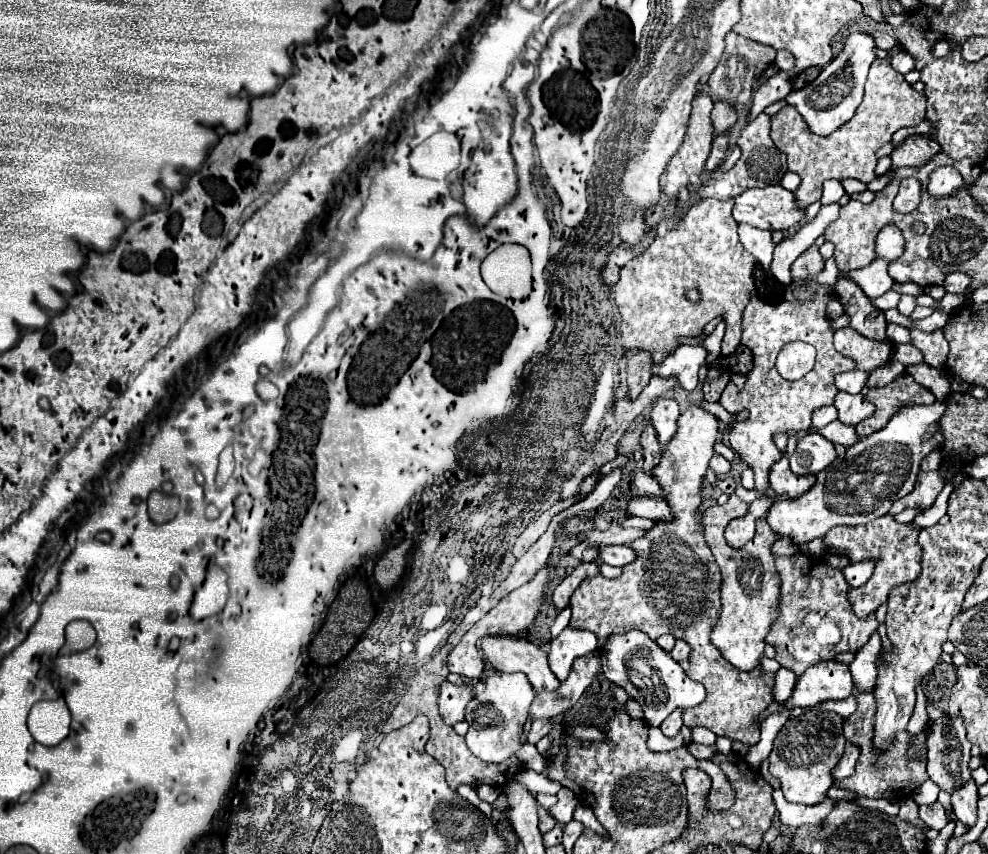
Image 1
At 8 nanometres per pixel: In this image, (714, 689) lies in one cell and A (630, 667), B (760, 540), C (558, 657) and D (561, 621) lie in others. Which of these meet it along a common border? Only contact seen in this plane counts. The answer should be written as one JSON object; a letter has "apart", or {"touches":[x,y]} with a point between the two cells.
{"A":{"touches":[627,632]},"B":{"touches":[721,602]},"C":{"touches":[589,631]},"D":{"touches":[571,615]}}

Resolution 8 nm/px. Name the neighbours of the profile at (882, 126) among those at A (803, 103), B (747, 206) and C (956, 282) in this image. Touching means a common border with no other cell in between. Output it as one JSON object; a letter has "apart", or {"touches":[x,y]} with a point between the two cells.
{"A":{"touches":[841,124]},"B":{"touches":[798,204]},"C":"apart"}

